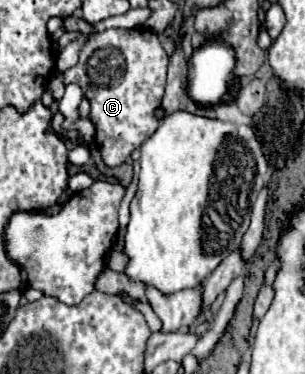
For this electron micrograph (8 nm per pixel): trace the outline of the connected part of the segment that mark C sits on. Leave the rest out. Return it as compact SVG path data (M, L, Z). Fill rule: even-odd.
M108 28L104 32L96 32L90 40L82 46L78 64L64 72L64 82L78 84L86 98L90 100L90 120L96 126L96 142L100 144L100 154L106 166L120 166L130 158L134 148L138 148L146 138L150 138L156 128L158 120L154 118L154 110L160 106L164 96L166 84L166 68L168 68L168 54L162 48L158 36L144 28L122 30L122 28Z

